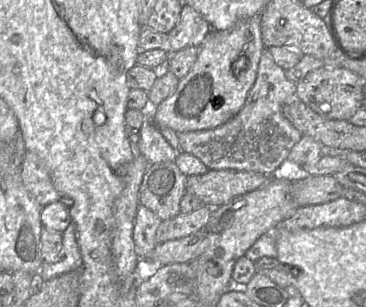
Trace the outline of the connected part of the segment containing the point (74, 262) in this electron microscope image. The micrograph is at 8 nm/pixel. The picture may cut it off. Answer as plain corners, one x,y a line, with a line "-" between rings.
70,221
62,234
61,258
51,264
42,265
34,274
41,276
43,281
50,280
58,275
81,269
82,257
76,240
76,226

